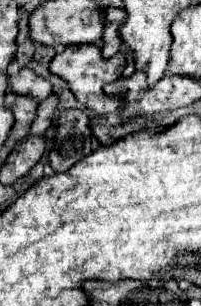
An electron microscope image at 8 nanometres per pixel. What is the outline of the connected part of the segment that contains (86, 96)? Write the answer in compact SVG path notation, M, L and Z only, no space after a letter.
M71 45L71 47L65 47L49 63L49 71L53 75L61 77L69 85L69 89L77 97L77 101L83 103L87 109L91 109L97 115L107 115L107 113L113 113L121 107L121 99L107 97L101 87L109 81L115 81L121 75L123 67L125 67L123 55L121 57L115 55L113 59L103 59L101 49L97 45Z

